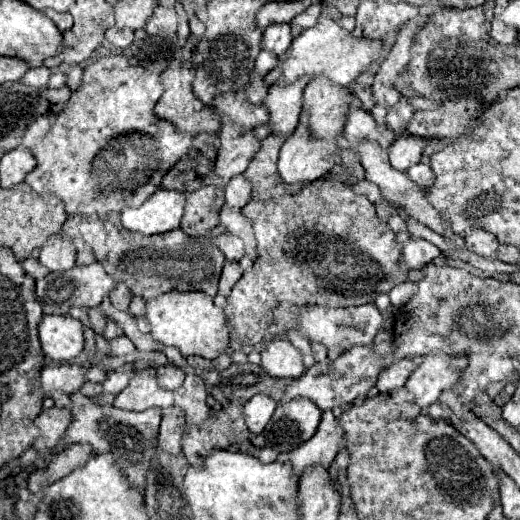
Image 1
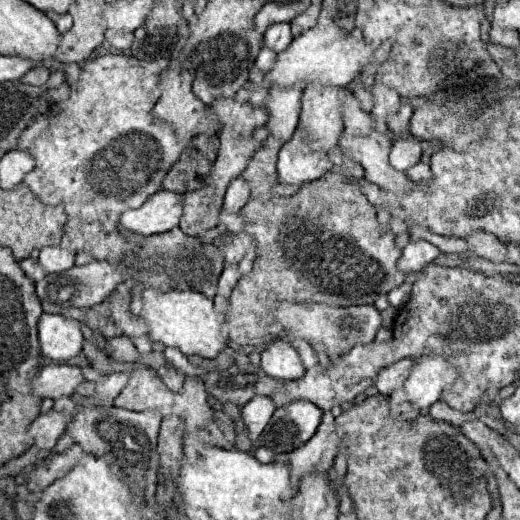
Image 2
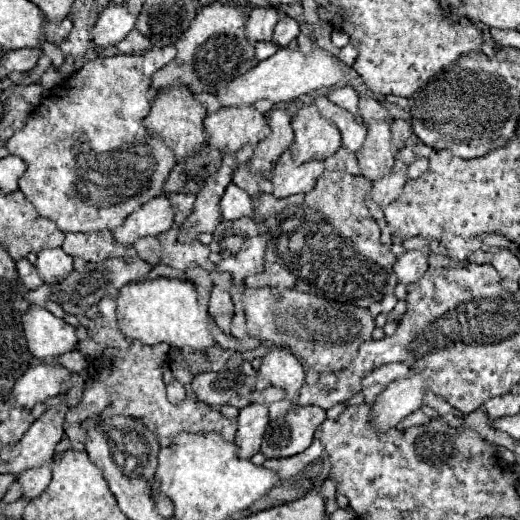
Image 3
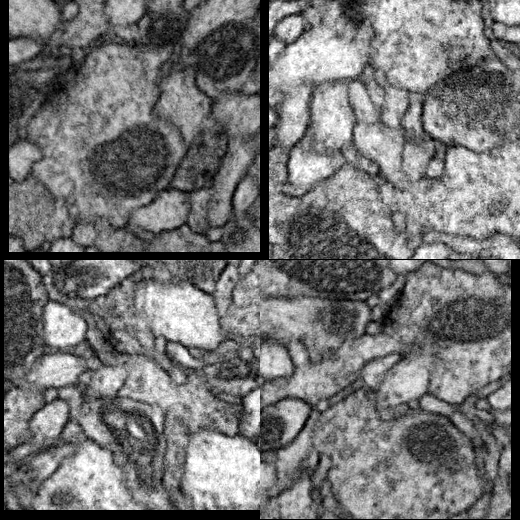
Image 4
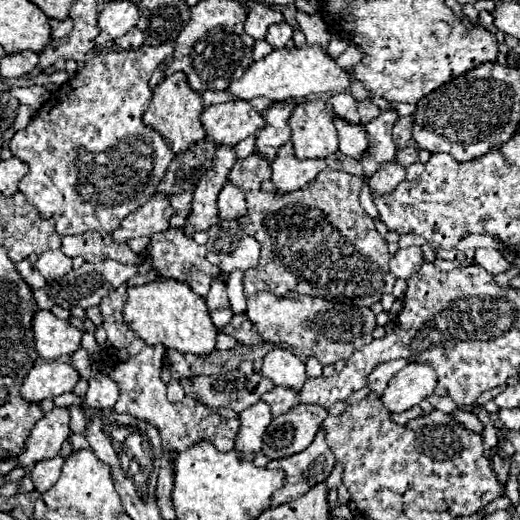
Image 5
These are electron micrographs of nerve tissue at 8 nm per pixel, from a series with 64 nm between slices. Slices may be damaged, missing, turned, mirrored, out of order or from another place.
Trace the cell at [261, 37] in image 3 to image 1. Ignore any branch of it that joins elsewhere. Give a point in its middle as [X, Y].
[277, 11]

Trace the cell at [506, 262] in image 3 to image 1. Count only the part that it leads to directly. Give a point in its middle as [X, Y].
[476, 240]

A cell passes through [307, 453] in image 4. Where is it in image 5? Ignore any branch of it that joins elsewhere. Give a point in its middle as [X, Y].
[312, 467]

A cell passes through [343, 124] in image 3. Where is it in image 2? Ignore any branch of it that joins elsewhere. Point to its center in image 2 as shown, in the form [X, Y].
[372, 152]

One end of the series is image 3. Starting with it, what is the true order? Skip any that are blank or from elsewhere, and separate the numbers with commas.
3, 5, 4, 2, 1

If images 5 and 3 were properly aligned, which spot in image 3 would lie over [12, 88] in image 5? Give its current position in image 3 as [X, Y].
[11, 86]

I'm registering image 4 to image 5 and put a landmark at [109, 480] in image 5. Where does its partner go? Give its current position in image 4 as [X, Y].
[109, 467]

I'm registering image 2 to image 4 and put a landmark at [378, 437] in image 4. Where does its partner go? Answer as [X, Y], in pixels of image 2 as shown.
[391, 444]

